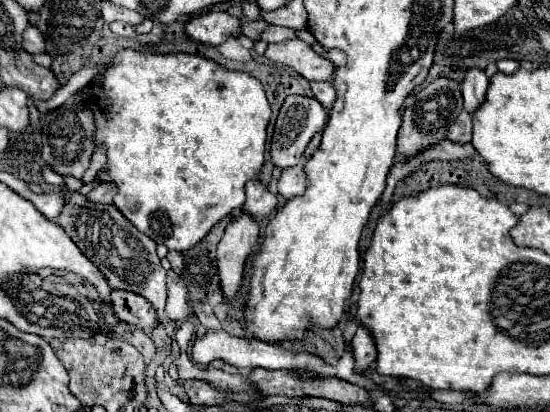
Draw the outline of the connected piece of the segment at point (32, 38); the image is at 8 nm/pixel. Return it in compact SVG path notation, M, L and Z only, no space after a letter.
M32 25L26 27L24 41L22 41L22 49L26 53L44 53L44 47L46 47L46 41L44 41L42 33L38 29L34 29Z

